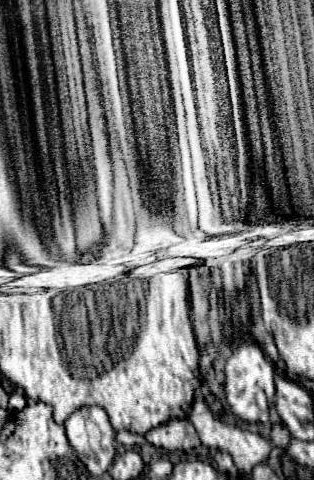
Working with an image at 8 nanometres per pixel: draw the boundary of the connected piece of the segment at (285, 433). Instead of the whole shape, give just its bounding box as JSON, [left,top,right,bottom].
[271,422,291,448]

